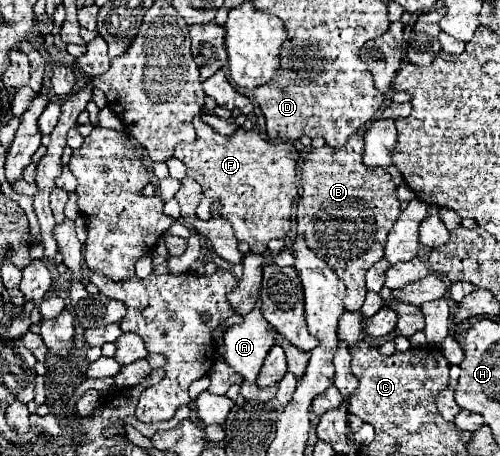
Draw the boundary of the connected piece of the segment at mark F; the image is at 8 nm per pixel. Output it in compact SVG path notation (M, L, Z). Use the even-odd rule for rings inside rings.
M194 117L196 141L178 143L174 157L188 167L188 177L202 185L204 197L196 207L202 221L212 217L210 203L220 201L220 215L234 227L234 237L250 245L254 253L266 253L270 239L284 239L290 233L292 203L296 197L296 165L298 151L292 143L276 143L262 139L256 131L238 129L236 135L224 137L216 133L202 117Z

